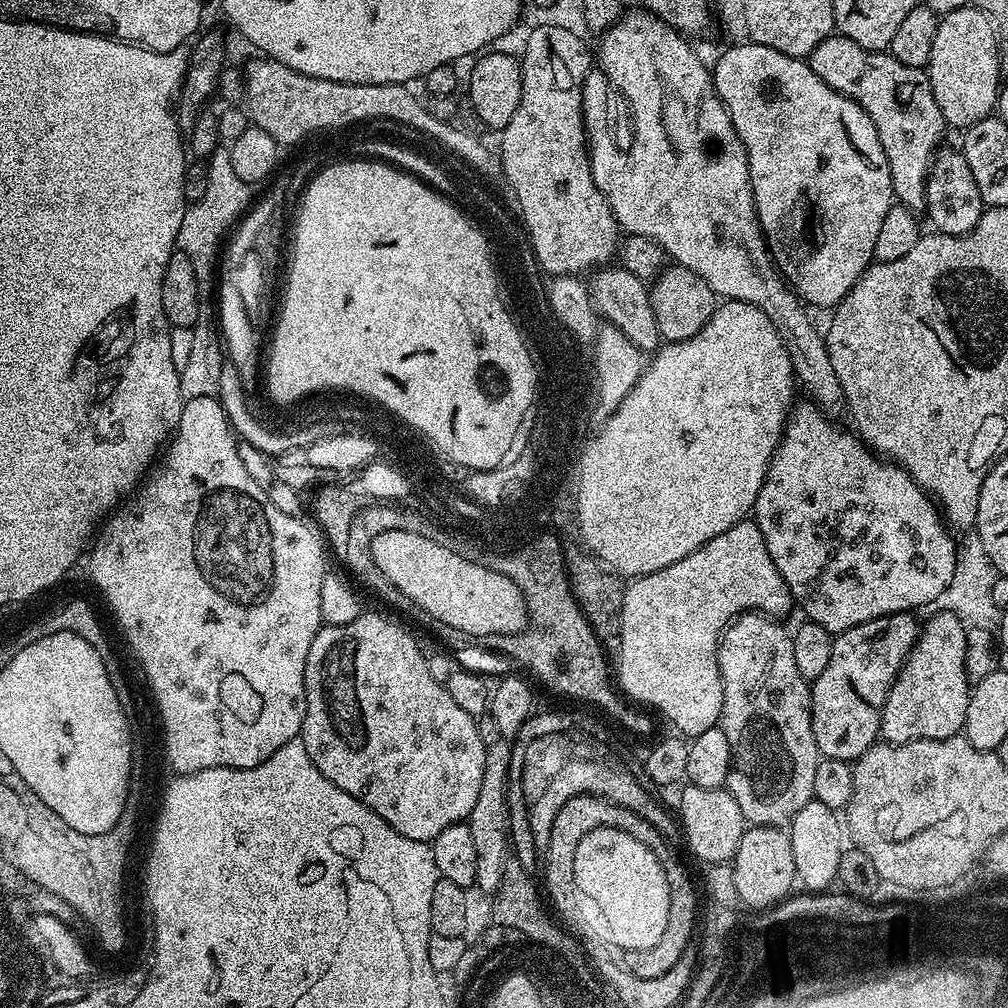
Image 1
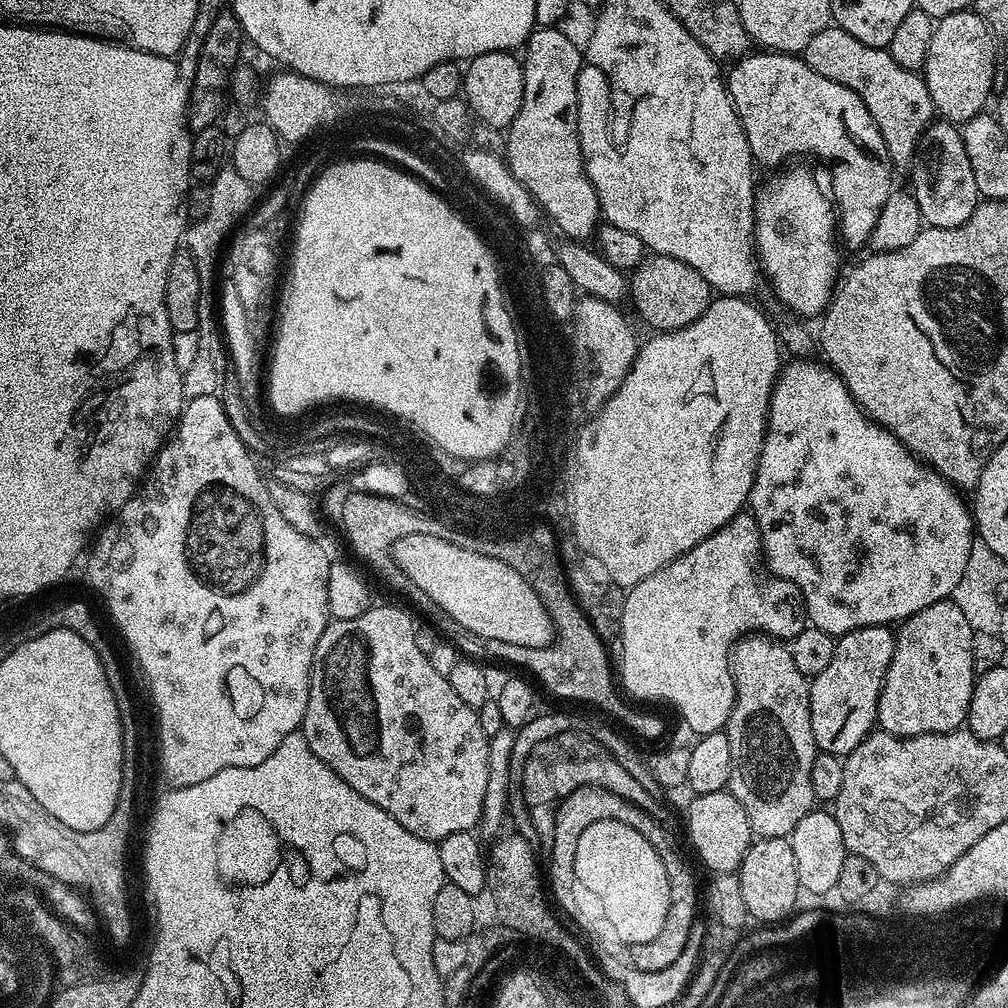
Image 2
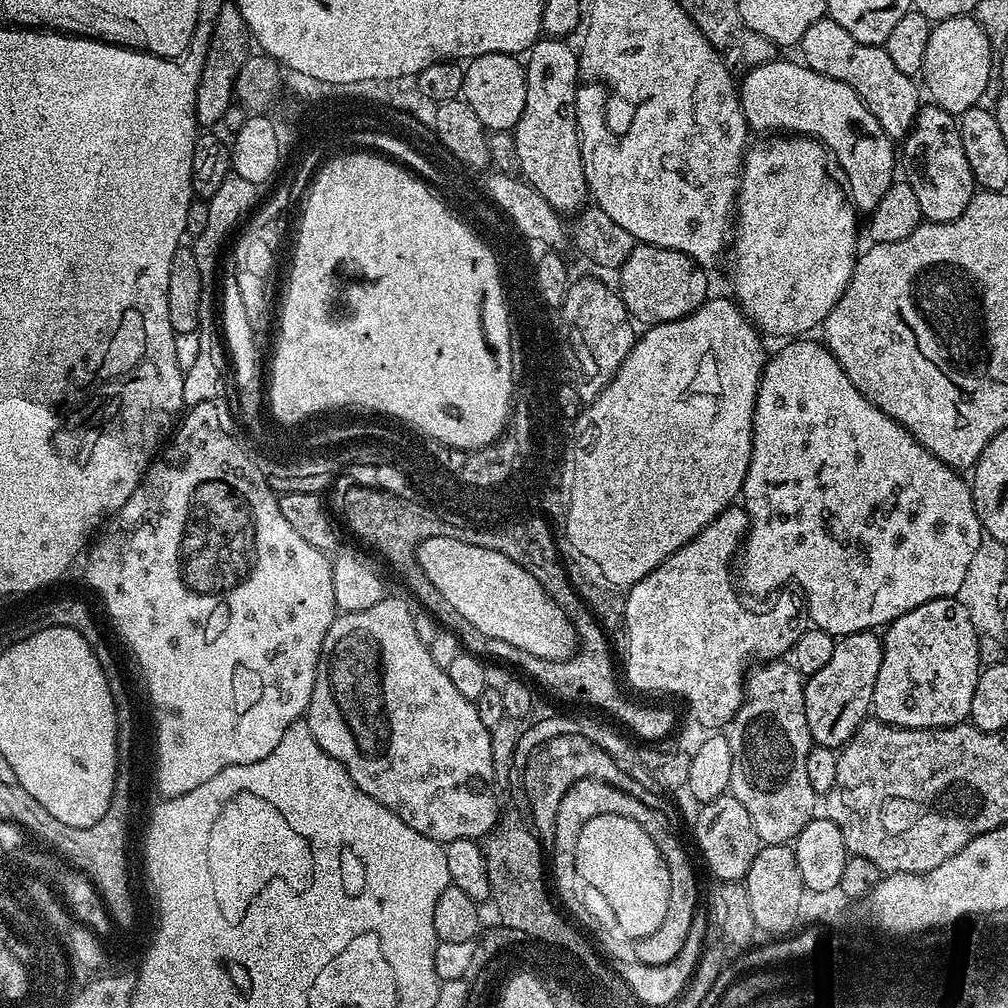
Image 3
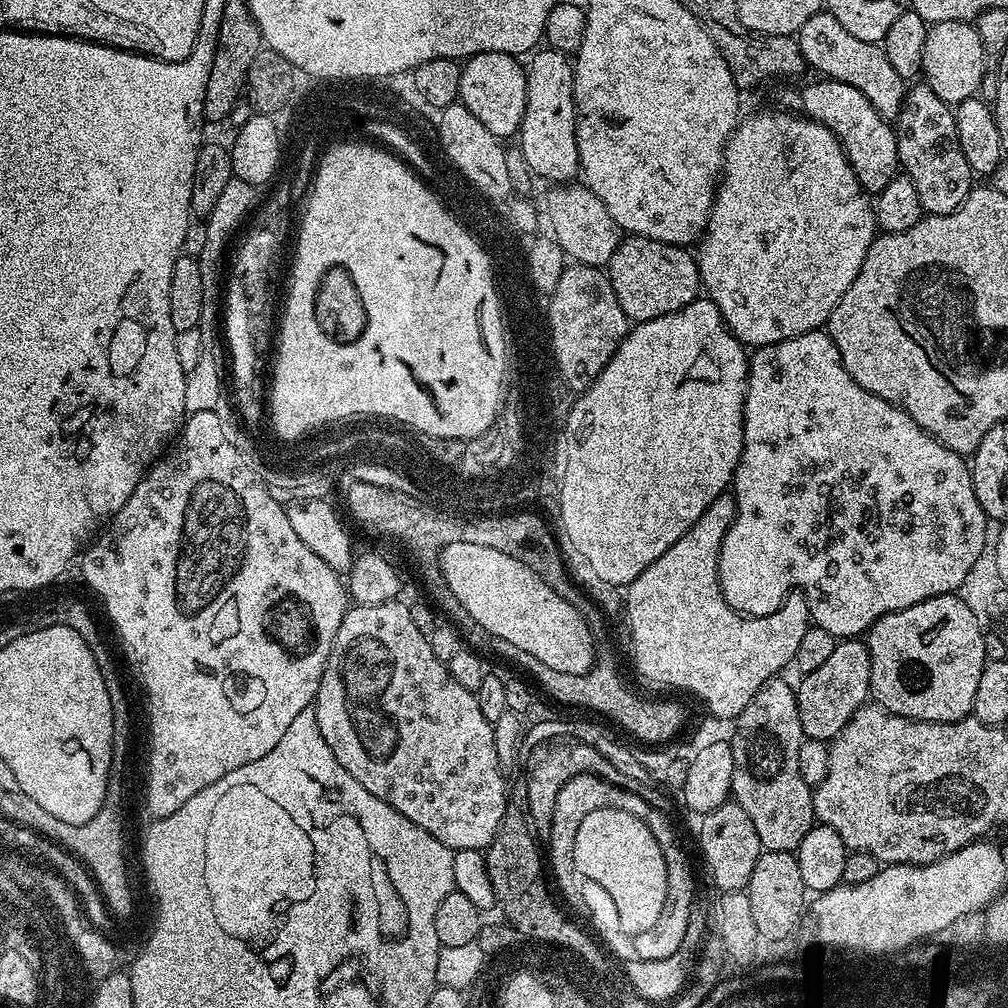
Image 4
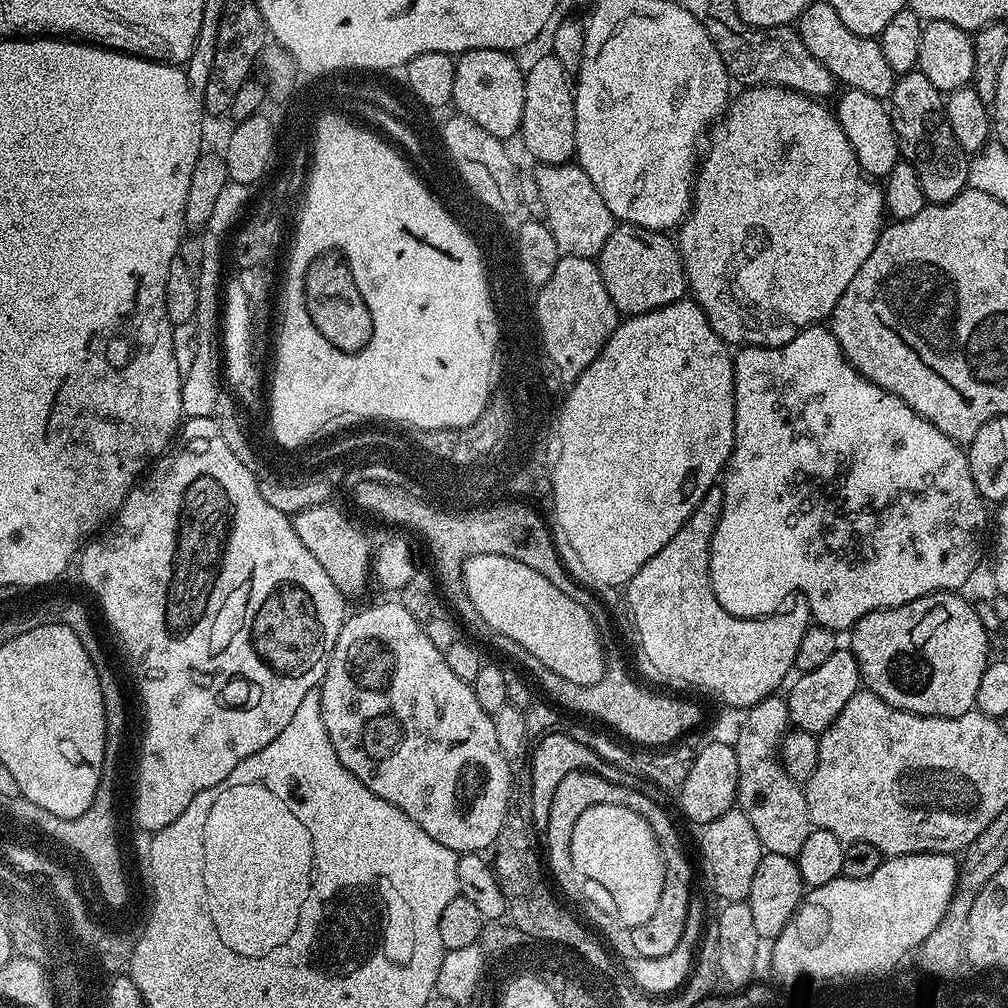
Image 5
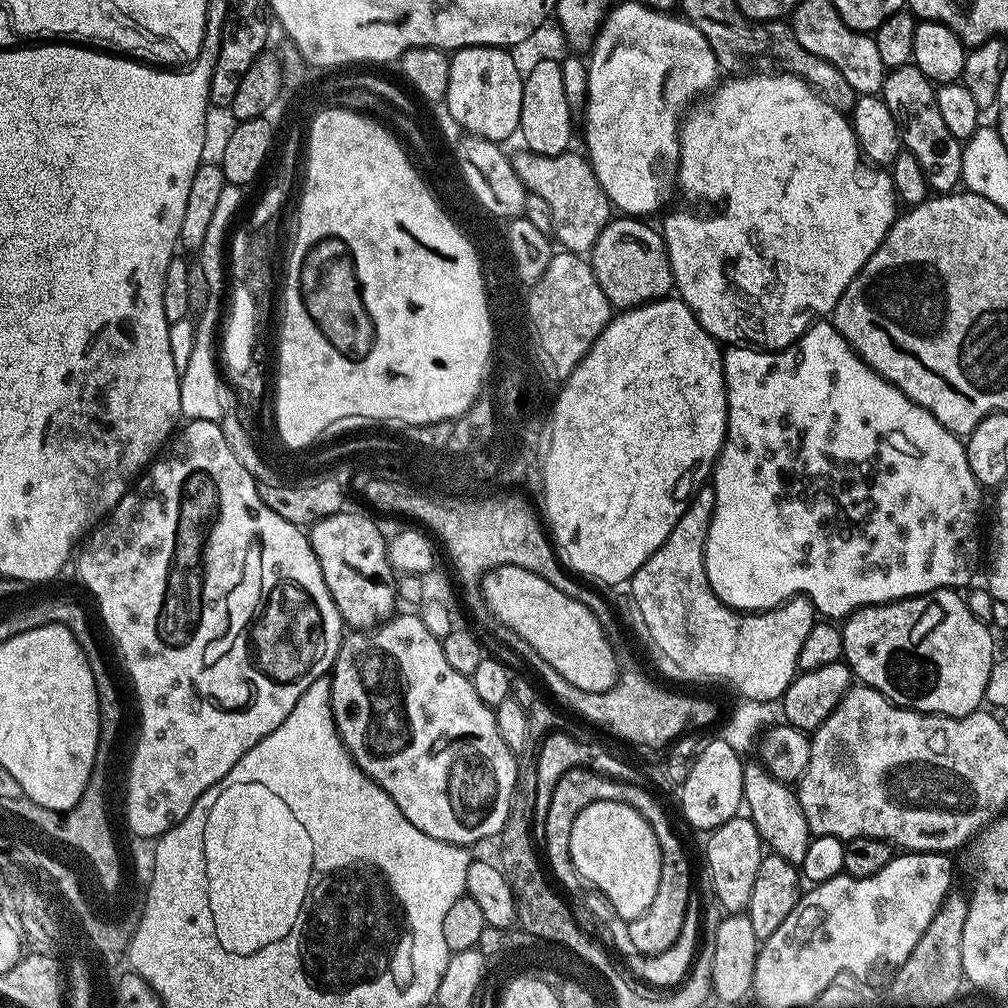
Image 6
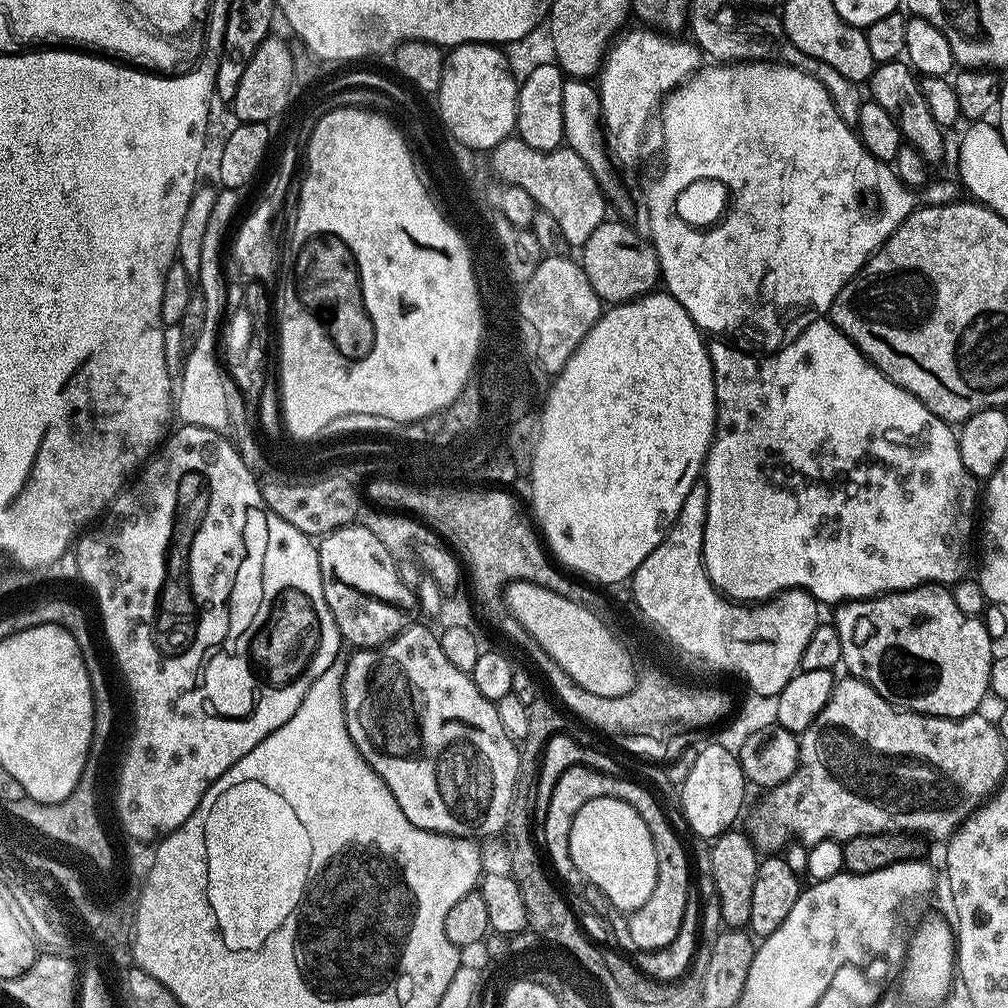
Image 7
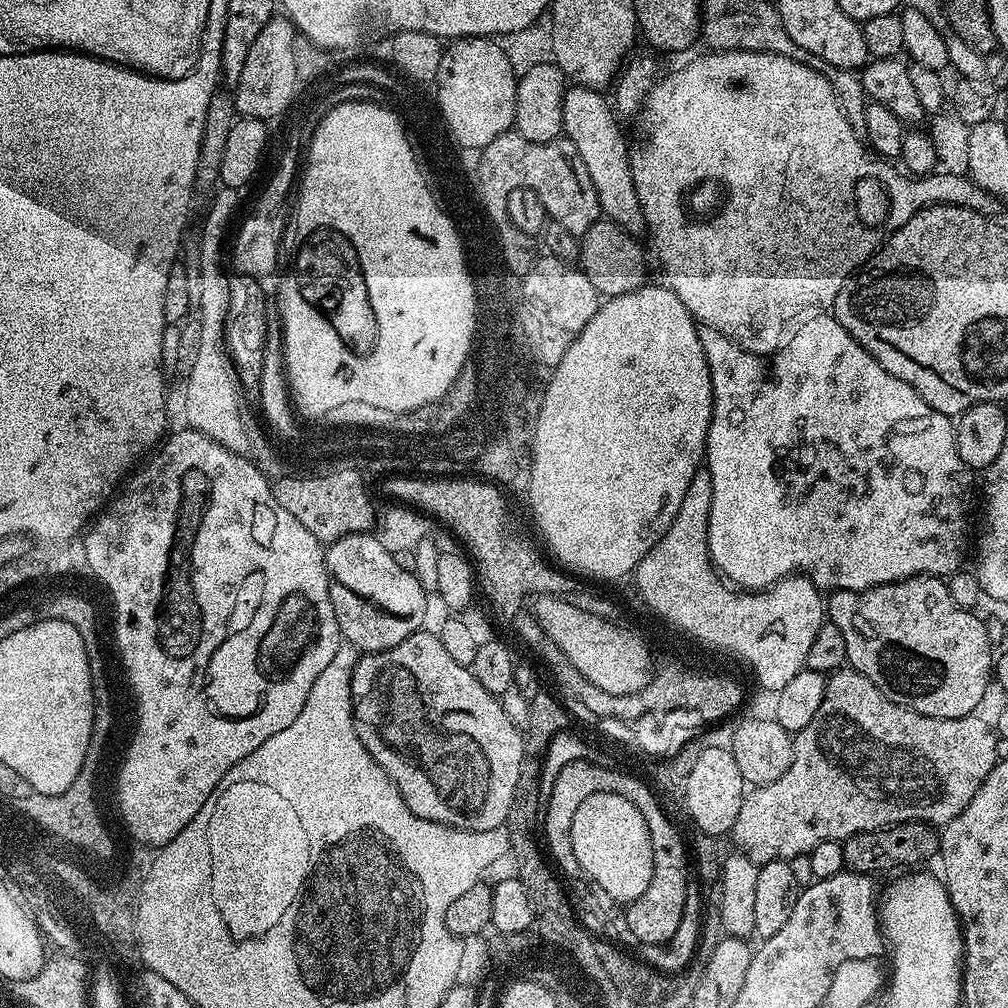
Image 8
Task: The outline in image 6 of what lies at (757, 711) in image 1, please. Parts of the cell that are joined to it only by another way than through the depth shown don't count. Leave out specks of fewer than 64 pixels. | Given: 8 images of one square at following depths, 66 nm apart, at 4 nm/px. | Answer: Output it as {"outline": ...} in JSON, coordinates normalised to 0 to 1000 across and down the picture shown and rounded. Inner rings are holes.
{"outline":[[[743,755],[737,768],[738,795],[740,802],[743,802],[743,811],[749,815],[754,832],[769,848],[793,859],[796,851],[800,851],[800,839],[806,829],[794,791],[787,783],[783,783],[785,781],[779,775],[767,771],[757,757],[750,756]]]}

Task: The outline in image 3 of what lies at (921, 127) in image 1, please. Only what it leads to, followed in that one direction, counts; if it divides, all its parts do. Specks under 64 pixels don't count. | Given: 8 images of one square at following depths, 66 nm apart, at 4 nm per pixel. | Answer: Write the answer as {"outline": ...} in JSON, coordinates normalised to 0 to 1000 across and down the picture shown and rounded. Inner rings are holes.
{"outline":[[[818,18],[808,22],[808,26],[796,34],[792,51],[798,55],[797,63],[804,69],[819,73],[819,77],[827,77],[831,81],[839,81],[843,89],[857,98],[857,103],[863,113],[871,117],[871,125],[875,125],[878,133],[887,141],[896,140],[915,106],[914,88],[906,76],[895,73],[895,69],[887,65],[887,61],[876,46],[851,42],[851,38],[847,38],[847,34],[839,34],[831,22]]]}

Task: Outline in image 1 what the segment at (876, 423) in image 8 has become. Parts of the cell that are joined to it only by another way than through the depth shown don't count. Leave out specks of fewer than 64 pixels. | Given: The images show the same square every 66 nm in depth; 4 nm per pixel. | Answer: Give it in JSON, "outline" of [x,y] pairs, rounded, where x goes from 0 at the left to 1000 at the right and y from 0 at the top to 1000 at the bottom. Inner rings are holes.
{"outline":[[[791,400],[782,410],[782,419],[774,432],[774,440],[762,460],[760,474],[756,486],[752,486],[748,515],[756,526],[756,534],[760,534],[760,546],[764,546],[764,554],[768,562],[776,569],[786,587],[787,596],[798,602],[803,616],[815,621],[820,627],[832,629],[851,621],[855,617],[863,617],[867,613],[875,613],[892,607],[905,607],[924,595],[932,596],[936,592],[938,581],[948,564],[950,540],[944,537],[945,529],[938,523],[935,515],[934,505],[928,496],[916,484],[903,474],[903,470],[891,460],[886,460],[864,447],[848,428],[840,429],[828,421],[828,416],[822,415],[809,400]]]}

